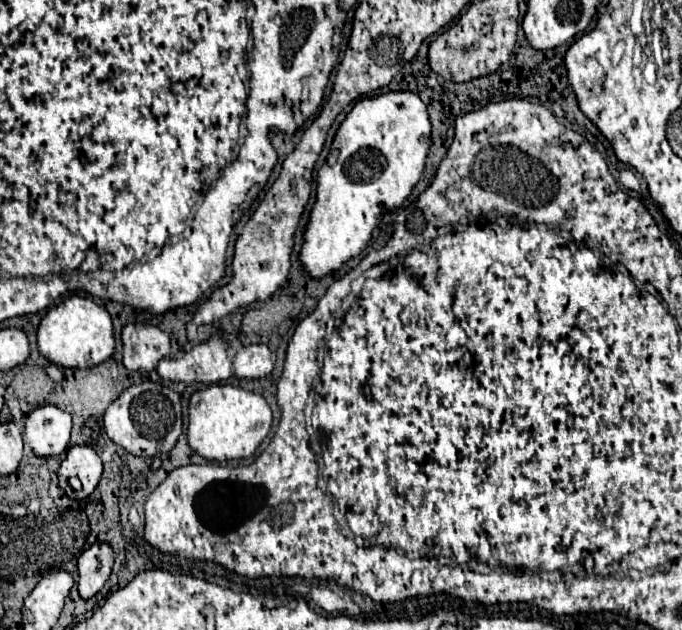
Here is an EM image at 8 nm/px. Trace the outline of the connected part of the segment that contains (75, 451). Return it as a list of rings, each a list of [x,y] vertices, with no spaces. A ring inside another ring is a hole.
[[[75,444],[75,446],[69,446],[67,456],[61,462],[59,486],[65,490],[67,496],[81,500],[81,498],[87,498],[95,490],[101,474],[103,474],[103,462],[101,462],[99,454],[95,452],[95,448]],[[75,476],[83,482],[83,488],[79,492],[75,492],[69,486],[69,480],[75,478]]]

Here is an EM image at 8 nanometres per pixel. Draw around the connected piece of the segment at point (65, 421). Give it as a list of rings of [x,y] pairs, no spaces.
[[[47,404],[35,408],[25,420],[25,438],[37,456],[59,456],[69,446],[71,414]]]

